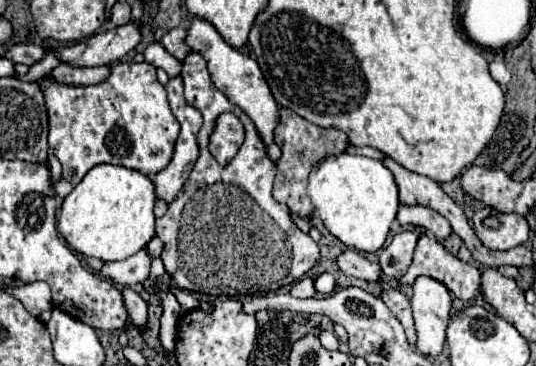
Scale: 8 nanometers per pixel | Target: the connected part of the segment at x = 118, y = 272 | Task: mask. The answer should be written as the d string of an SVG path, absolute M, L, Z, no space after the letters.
M141 249L139 253L127 257L123 261L105 263L105 267L101 269L101 275L109 277L117 285L129 287L135 283L143 283L149 277L149 269L151 269L151 257L145 249Z

